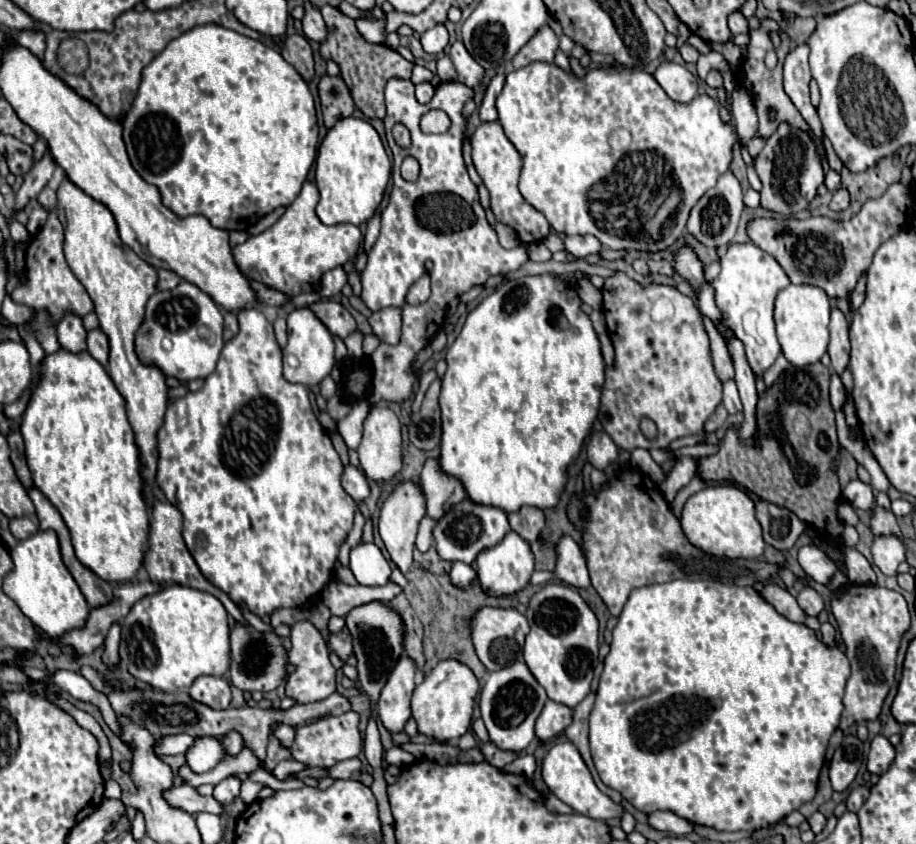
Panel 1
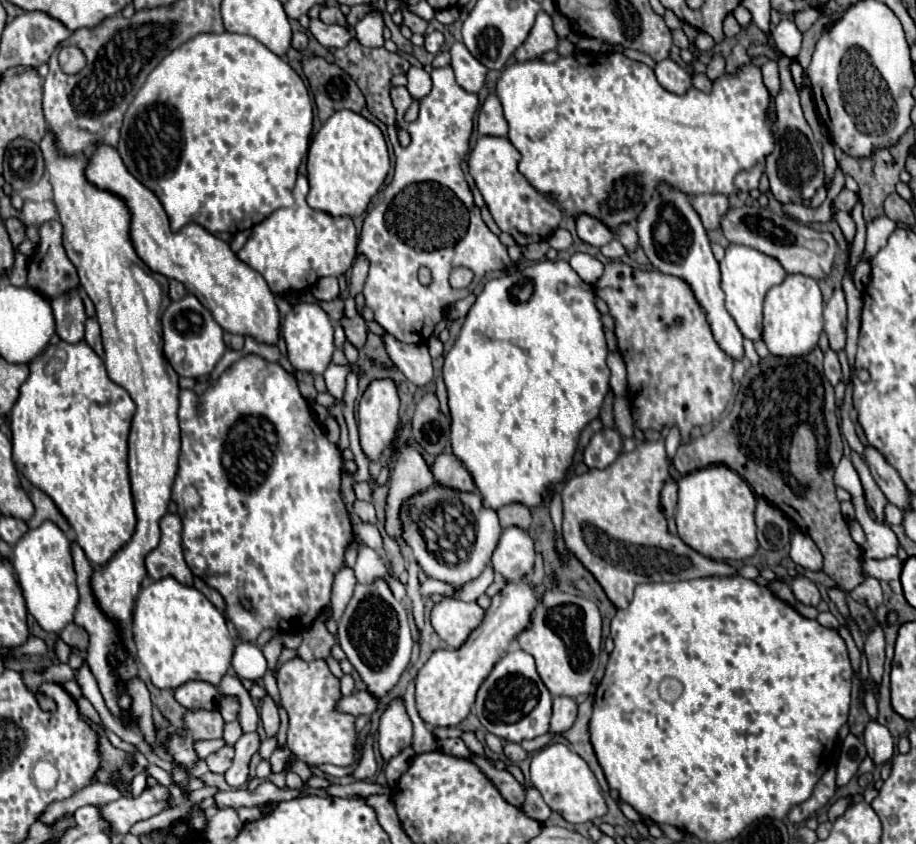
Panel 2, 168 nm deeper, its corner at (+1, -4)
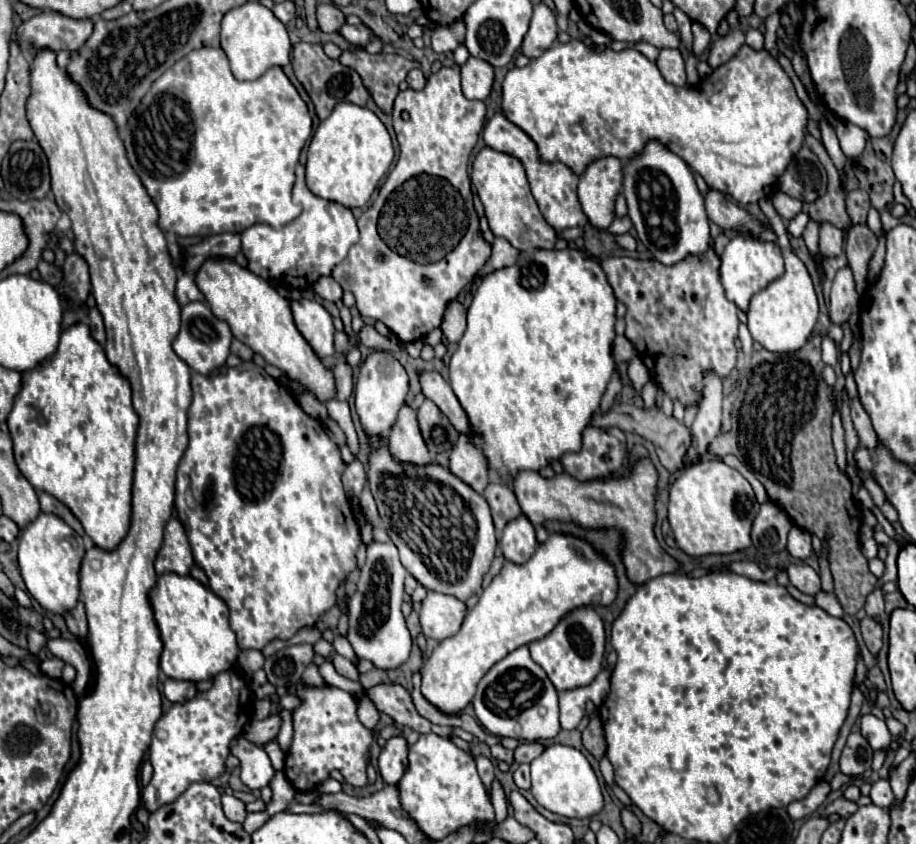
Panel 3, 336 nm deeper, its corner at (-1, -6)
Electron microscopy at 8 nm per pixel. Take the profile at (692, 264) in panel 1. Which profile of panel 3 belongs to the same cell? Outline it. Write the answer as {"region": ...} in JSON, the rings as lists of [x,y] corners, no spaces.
{"region":[[[649,142],[639,158],[625,162],[623,192],[637,236],[655,260],[675,266],[687,256],[701,256],[709,250],[709,218],[691,168],[663,144]]]}

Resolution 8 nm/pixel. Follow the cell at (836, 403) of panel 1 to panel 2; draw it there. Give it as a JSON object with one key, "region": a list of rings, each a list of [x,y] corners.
{"region":[[[827,350],[825,352],[825,360],[823,360],[823,368],[825,368],[825,376],[829,378],[829,382],[835,386],[841,380],[841,366],[837,360],[837,352],[835,350]]]}

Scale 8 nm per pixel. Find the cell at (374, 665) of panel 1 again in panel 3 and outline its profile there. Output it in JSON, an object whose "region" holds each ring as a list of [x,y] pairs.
{"region":[[[373,542],[367,548],[367,560],[361,568],[357,592],[349,600],[349,630],[347,640],[351,642],[359,660],[369,660],[377,670],[397,670],[411,652],[413,640],[401,612],[403,604],[403,582],[407,570],[399,560],[395,544]]]}

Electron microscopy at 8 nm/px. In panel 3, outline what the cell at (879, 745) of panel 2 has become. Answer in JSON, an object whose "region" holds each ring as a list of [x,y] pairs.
{"region":[[[865,714],[861,718],[861,736],[871,744],[873,750],[887,750],[891,746],[891,732],[885,720],[875,714]]]}

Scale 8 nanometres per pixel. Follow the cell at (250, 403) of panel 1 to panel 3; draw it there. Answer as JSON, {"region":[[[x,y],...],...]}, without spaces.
{"region":[[[229,368],[225,376],[217,376],[213,380],[193,374],[191,376],[191,388],[193,388],[193,402],[187,410],[189,418],[189,448],[183,456],[187,464],[193,464],[191,470],[191,480],[209,480],[209,484],[191,484],[191,492],[197,500],[195,510],[187,510],[187,514],[181,514],[183,528],[187,532],[193,560],[195,564],[207,574],[209,578],[209,588],[229,606],[231,616],[229,616],[229,626],[237,634],[237,644],[241,650],[263,650],[271,640],[289,640],[297,630],[305,626],[313,626],[317,618],[333,608],[337,604],[337,588],[341,580],[357,566],[357,546],[361,544],[359,528],[353,518],[349,500],[343,492],[341,484],[341,472],[345,470],[345,462],[341,460],[337,444],[327,436],[323,424],[305,414],[303,408],[297,404],[297,400],[285,390],[277,380],[273,380],[269,374],[257,374],[257,372],[241,372],[237,368]]]}

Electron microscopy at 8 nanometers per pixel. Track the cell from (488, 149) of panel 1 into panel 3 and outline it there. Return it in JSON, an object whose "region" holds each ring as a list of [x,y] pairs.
{"region":[[[485,146],[473,160],[471,182],[485,206],[485,216],[487,216],[489,228],[493,230],[495,236],[509,240],[515,248],[519,248],[523,252],[535,250],[535,248],[551,250],[555,246],[557,232],[543,220],[543,214],[539,212],[535,198],[531,196],[525,168],[519,158]]]}

